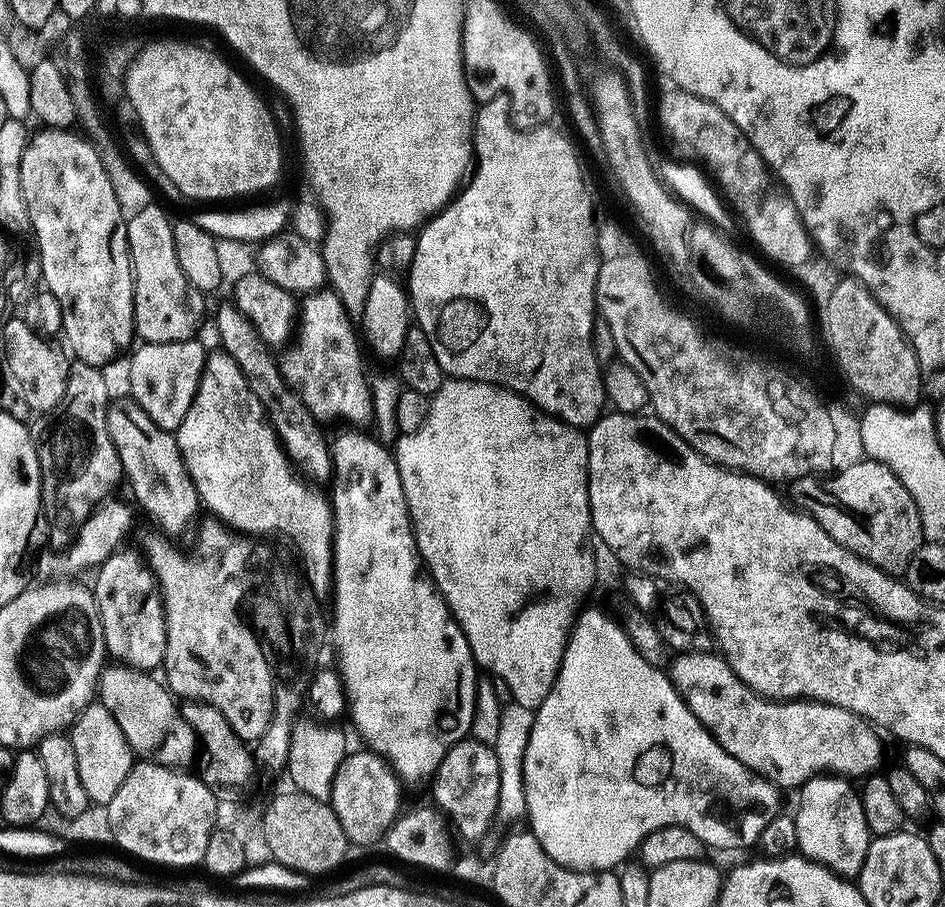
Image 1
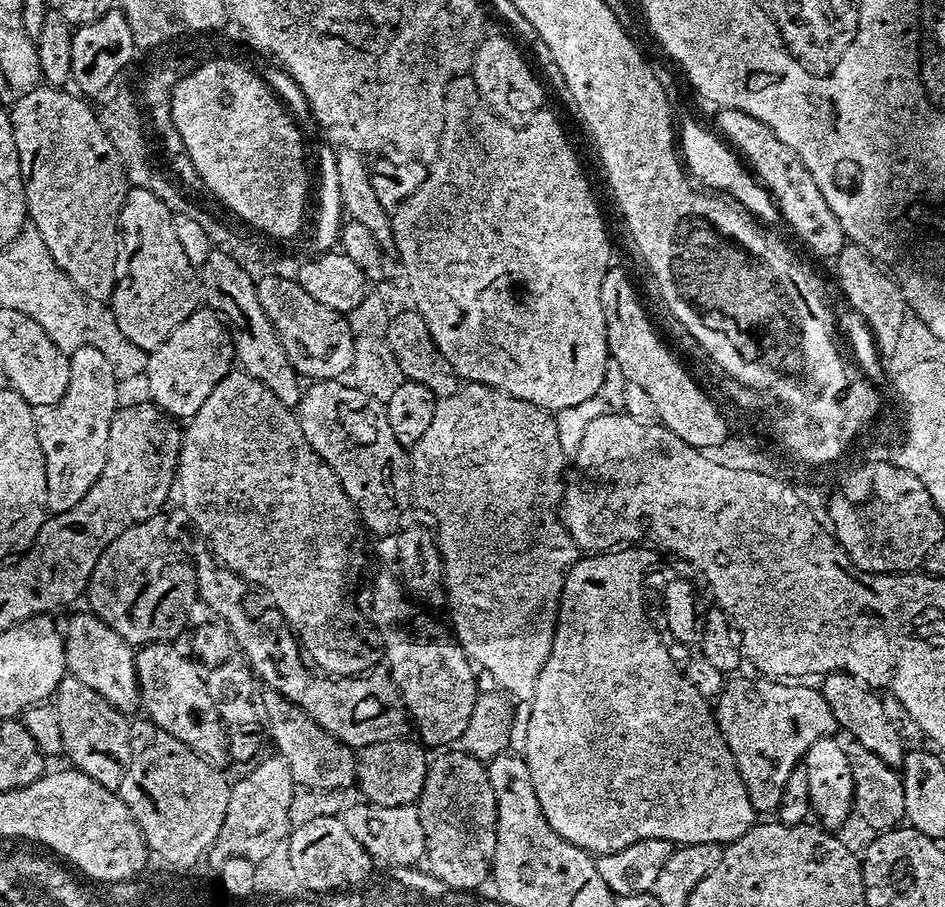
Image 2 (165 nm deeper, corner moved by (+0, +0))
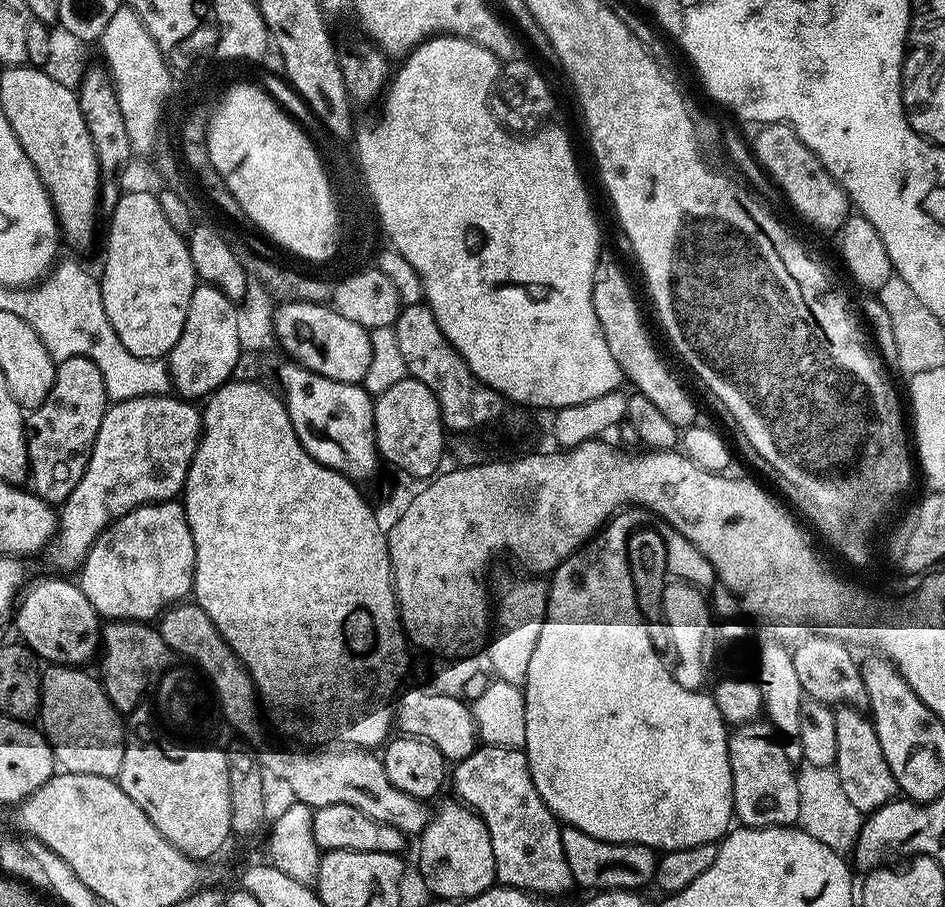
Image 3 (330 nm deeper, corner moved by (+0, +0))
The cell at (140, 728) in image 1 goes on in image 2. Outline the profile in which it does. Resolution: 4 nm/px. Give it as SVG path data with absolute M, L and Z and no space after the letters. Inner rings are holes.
M91 611L76 612L62 624L64 642L64 666L67 675L78 678L82 686L90 686L92 692L102 694L110 706L119 712L131 714L137 711L139 689L136 686L136 667L134 652L128 641L124 640L106 622L102 622Z

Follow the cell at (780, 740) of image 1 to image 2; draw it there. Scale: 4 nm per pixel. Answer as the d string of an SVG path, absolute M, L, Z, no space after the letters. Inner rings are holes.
M755 678L756 680L729 679L719 696L714 700L716 725L730 750L736 763L738 774L742 778L748 792L752 809L758 814L775 813L778 802L782 802L782 790L786 786L786 778L803 761L806 750L818 738L835 737L838 725L834 714L830 714L830 706L821 698L815 687L803 688L800 682L781 682L776 678Z

